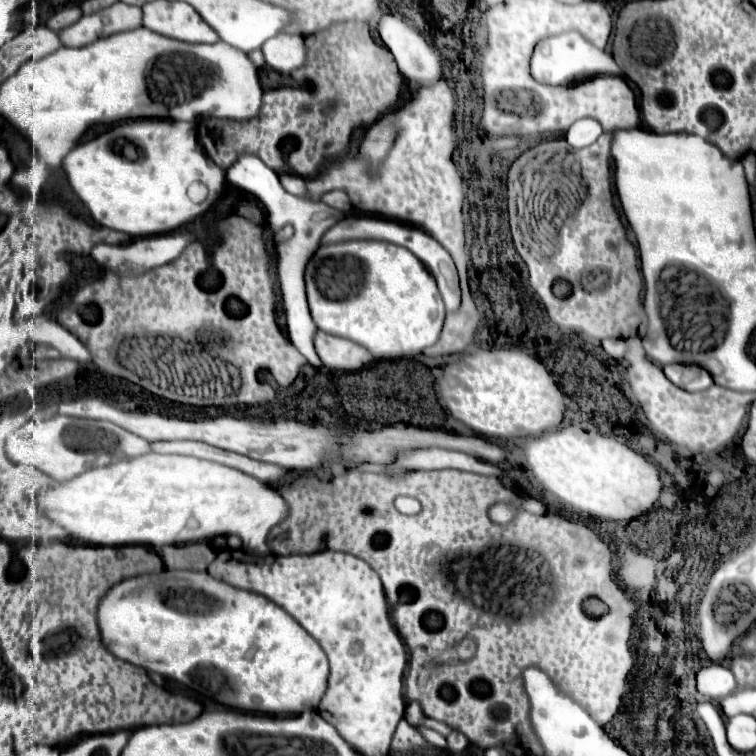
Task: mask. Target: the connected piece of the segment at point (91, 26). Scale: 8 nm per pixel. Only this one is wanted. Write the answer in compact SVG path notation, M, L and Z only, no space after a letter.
M116 2L96 14L82 16L74 26L64 28L58 34L66 46L80 48L98 38L106 38L110 34L126 32L140 26L142 26L142 8Z

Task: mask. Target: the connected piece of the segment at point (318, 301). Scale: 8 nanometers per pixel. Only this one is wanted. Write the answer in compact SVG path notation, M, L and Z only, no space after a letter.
M348 240L320 246L306 268L306 292L312 318L322 332L354 340L370 350L374 358L394 360L418 356L424 348L438 342L446 316L442 296L426 266L406 248L390 242Z

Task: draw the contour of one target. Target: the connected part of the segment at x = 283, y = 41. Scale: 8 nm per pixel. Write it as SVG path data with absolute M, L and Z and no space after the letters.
M278 34L262 46L262 52L264 52L266 64L284 74L290 74L292 70L304 66L306 62L306 50L304 50L302 36Z

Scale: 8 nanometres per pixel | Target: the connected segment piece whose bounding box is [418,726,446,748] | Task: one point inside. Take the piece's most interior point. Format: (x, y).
(432, 736)

